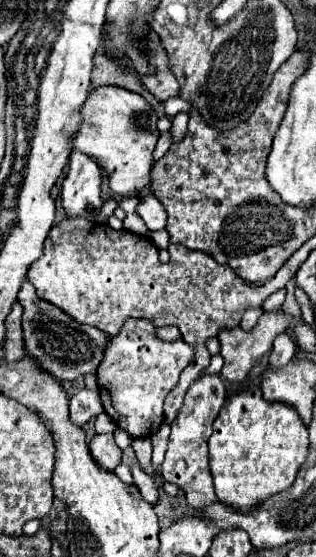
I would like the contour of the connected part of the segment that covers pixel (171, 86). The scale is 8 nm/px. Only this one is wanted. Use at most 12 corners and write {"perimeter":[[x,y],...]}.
{"perimeter":[[149,34],[157,72],[141,82],[159,102],[177,96],[179,84],[167,66],[159,36]]}

